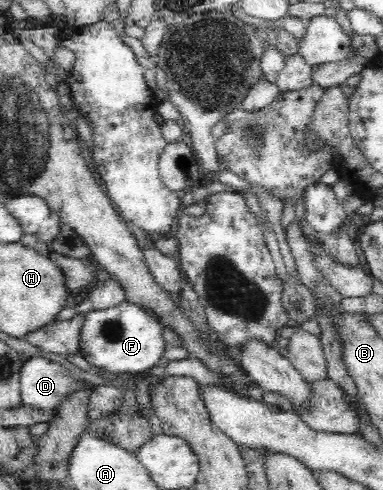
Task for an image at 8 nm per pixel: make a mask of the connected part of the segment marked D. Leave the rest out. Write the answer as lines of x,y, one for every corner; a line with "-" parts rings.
40,356
24,358
21,403
42,411
54,409
73,391
74,383
76,380
64,364

